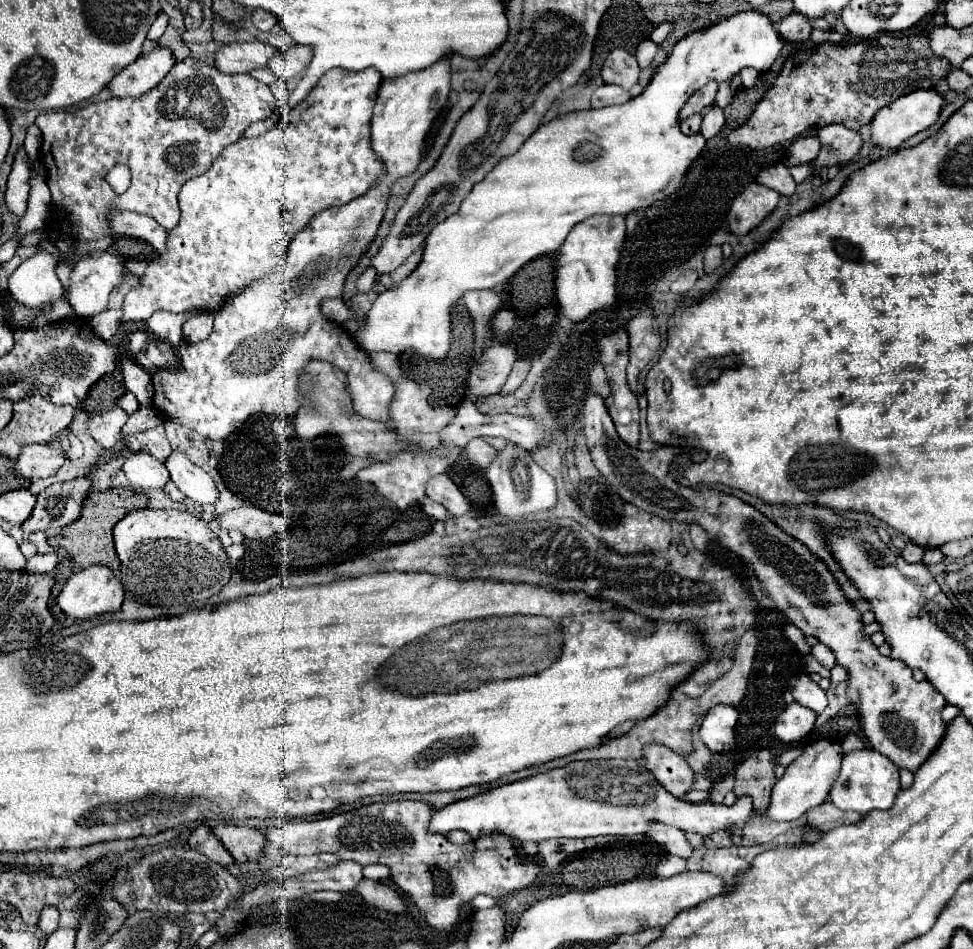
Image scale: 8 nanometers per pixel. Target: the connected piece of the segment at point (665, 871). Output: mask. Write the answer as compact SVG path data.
M667 854L663 860L657 862L657 866L655 866L655 876L657 876L657 878L669 878L669 876L679 874L679 872L683 872L683 870L685 870L685 860L679 858L679 856Z

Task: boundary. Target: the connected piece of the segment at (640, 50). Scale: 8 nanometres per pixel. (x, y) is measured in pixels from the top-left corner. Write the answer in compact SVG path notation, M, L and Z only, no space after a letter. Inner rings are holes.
M645 40L645 42L641 42L639 46L637 46L637 62L639 62L639 66L641 68L647 68L649 64L651 64L651 60L655 58L655 54L657 54L657 50L659 50L659 44L655 44L653 40Z

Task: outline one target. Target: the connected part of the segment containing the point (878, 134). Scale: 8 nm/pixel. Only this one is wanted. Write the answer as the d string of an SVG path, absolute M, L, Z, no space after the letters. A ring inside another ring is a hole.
M921 88L921 90L909 92L901 98L897 98L895 102L883 106L883 110L879 110L879 114L875 114L875 120L871 122L871 140L887 150L897 150L897 146L903 140L933 126L939 118L941 106L943 106L943 96L935 88L927 88L927 90Z

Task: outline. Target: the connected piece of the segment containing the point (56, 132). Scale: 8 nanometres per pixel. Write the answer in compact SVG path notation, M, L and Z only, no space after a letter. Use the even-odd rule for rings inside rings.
M185 58L177 62L151 92L143 94L143 98L109 98L83 108L39 114L35 120L43 134L39 162L47 168L51 202L65 214L65 220L55 220L53 216L51 226L75 240L93 242L111 236L109 214L113 210L129 210L155 218L167 230L175 228L181 214L177 202L181 186L187 180L207 172L225 146L237 142L251 124L269 118L273 110L275 98L271 88L251 74L225 76L215 66L195 58ZM169 100L177 100L173 110L167 108ZM117 164L125 164L131 170L131 186L125 194L115 194L105 180L107 172Z

